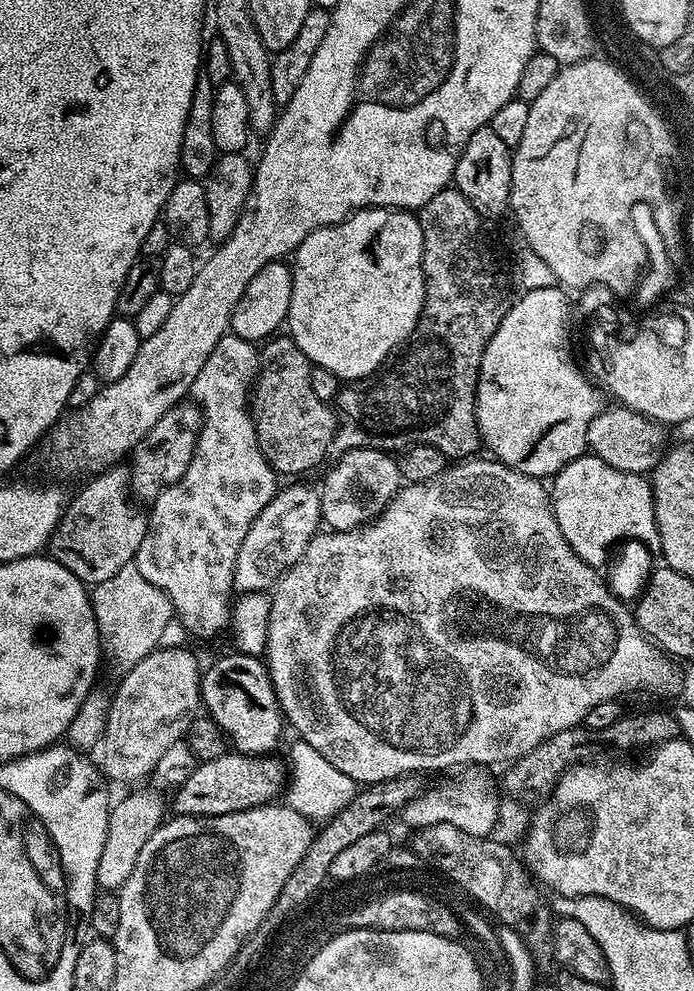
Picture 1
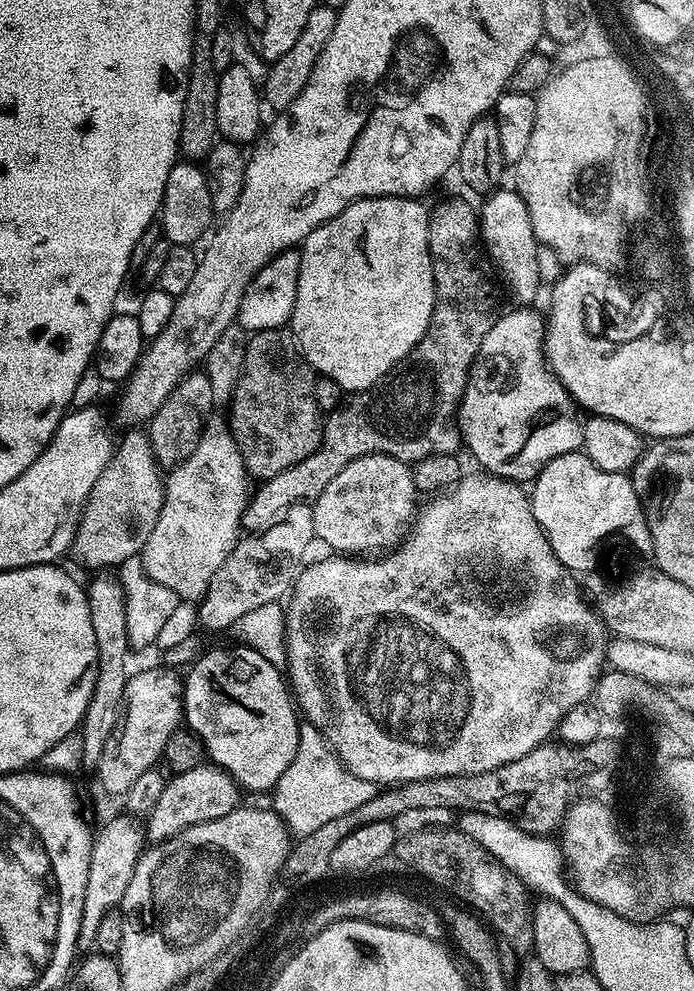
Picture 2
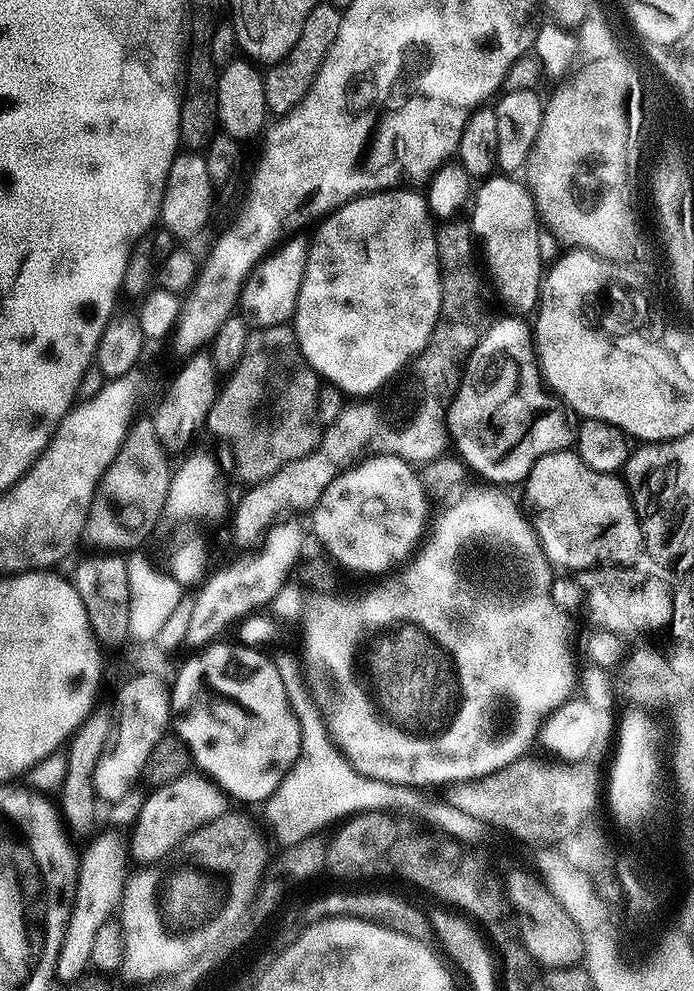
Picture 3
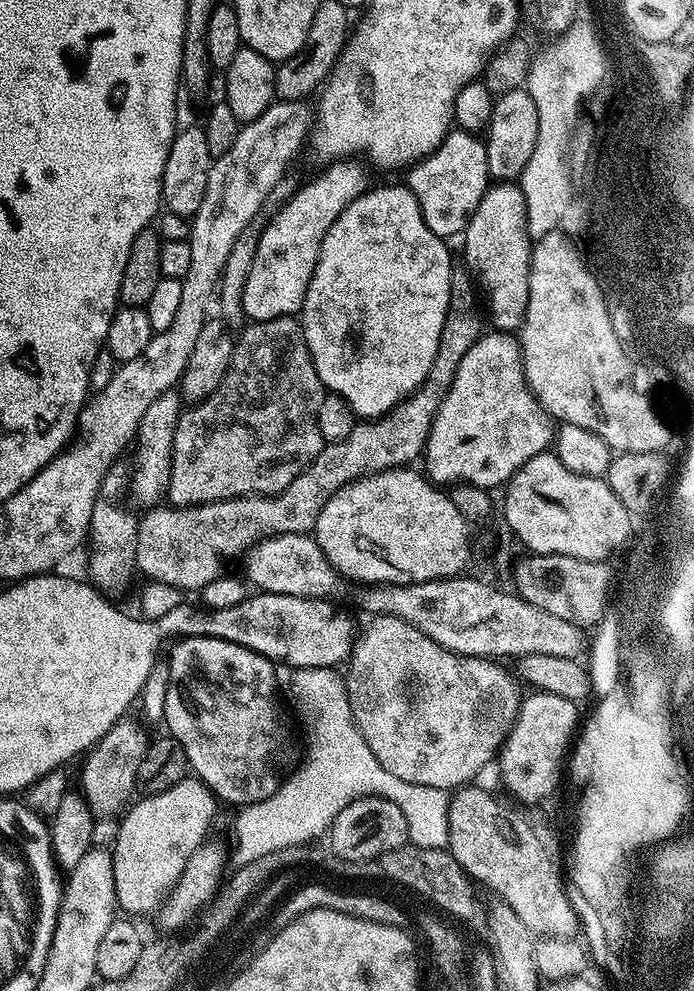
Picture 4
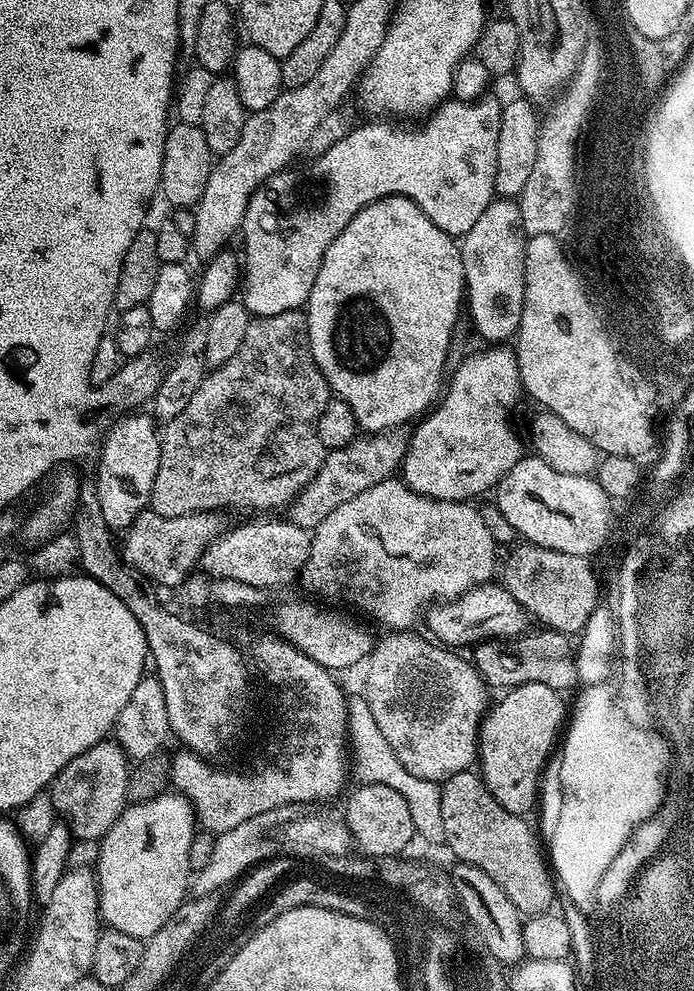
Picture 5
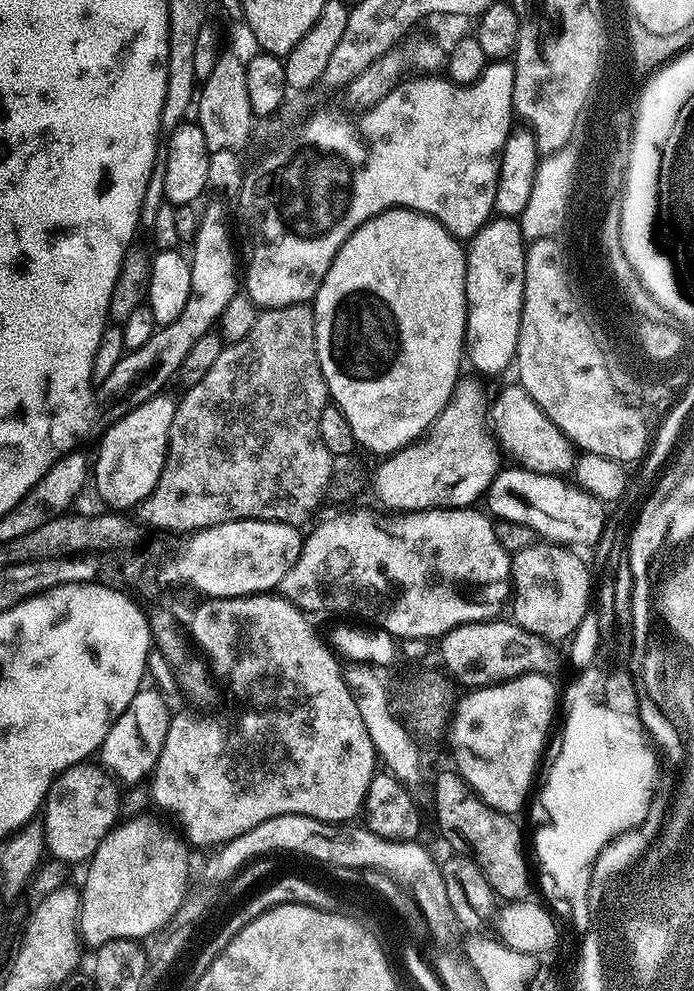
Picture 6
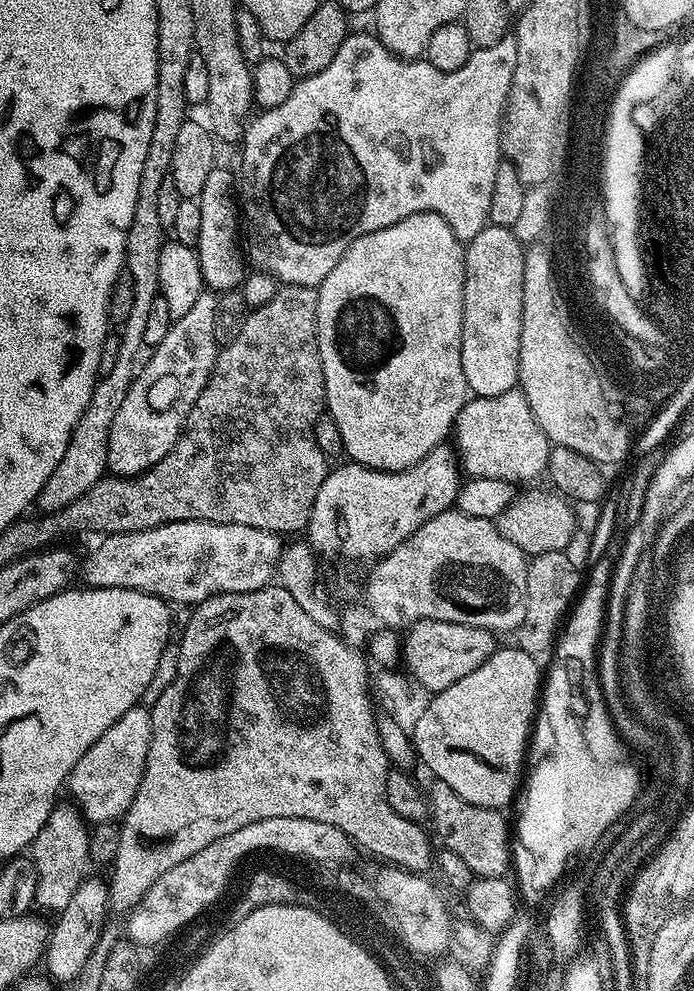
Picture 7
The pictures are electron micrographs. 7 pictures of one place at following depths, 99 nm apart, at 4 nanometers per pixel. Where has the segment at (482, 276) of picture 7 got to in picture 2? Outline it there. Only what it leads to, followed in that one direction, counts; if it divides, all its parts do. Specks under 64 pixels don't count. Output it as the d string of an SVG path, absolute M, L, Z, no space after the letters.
M511 187L503 188L493 191L485 199L489 200L485 202L484 209L482 207L479 209L480 239L489 260L492 261L495 271L502 277L506 288L508 283L509 290L520 299L519 303L528 306L533 303L531 300L542 291L535 257L538 241L534 234L534 226L530 222L530 210L526 210L526 202L522 202L519 192Z

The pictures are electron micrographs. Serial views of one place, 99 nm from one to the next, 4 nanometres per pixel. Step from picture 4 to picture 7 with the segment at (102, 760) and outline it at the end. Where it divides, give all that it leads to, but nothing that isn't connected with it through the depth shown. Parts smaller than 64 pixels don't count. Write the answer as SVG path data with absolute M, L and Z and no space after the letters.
M57 803L52 809L52 813L46 818L46 822L42 826L42 830L38 830L38 834L32 840L30 845L30 859L36 868L36 901L35 907L38 909L45 908L51 914L58 914L66 906L66 902L70 902L70 898L74 898L74 890L78 890L78 886L86 879L87 868L90 868L88 856L88 838L89 825L84 817L71 803Z

